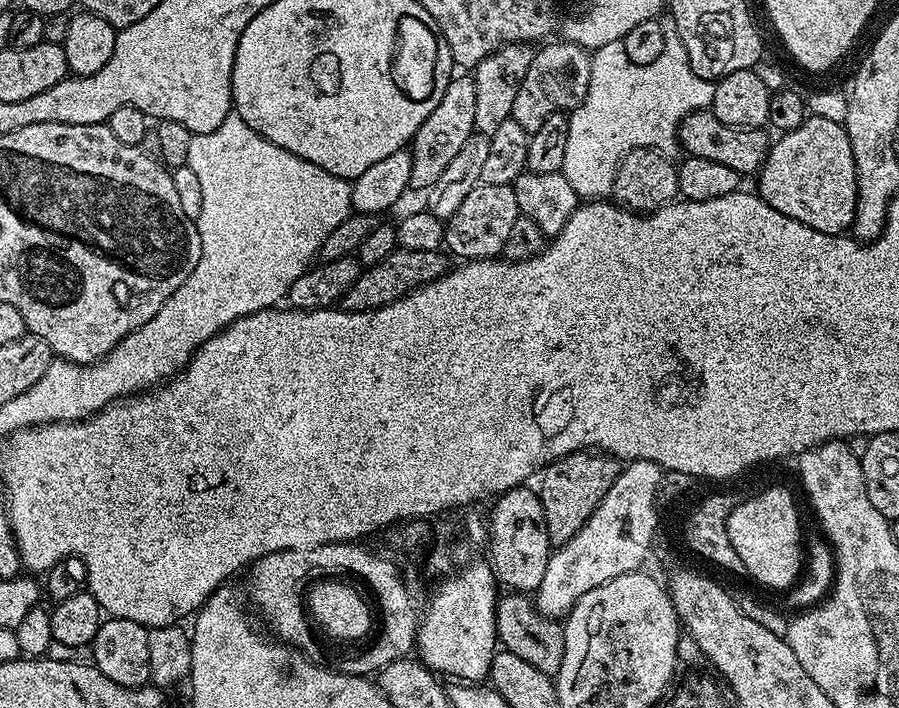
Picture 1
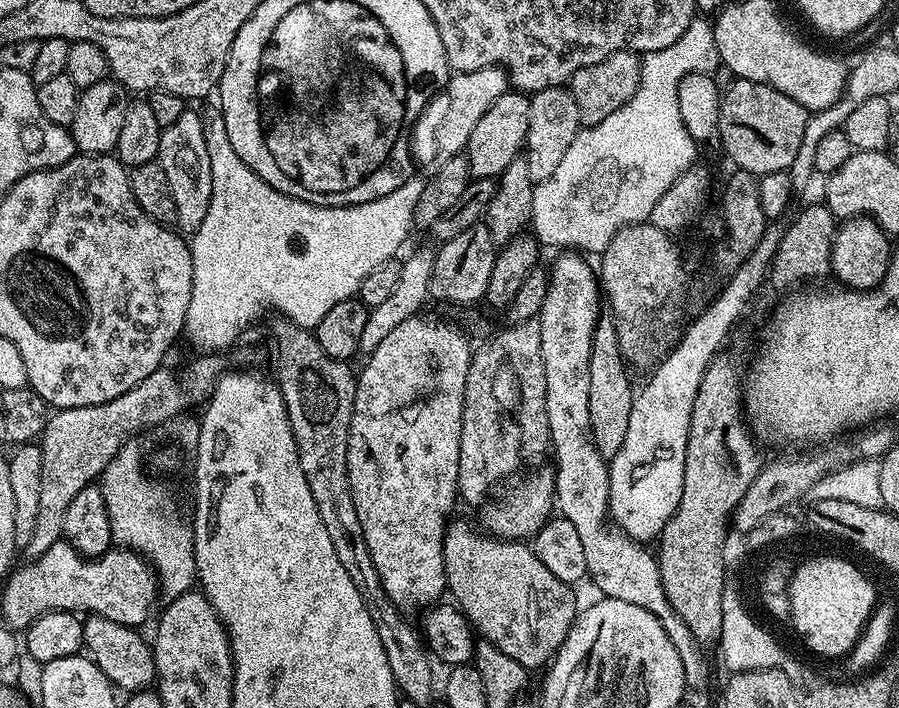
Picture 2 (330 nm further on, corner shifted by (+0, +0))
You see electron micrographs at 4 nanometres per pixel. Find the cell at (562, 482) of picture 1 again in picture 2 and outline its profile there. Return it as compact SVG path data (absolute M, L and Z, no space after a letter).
M601 319L594 330L592 339L592 353L590 354L590 426L594 430L594 446L598 446L598 454L602 454L604 459L611 462L622 450L622 442L626 438L626 429L630 426L630 410L632 409L632 398L634 387L628 381L629 365L620 352L618 342L618 330L611 319Z

